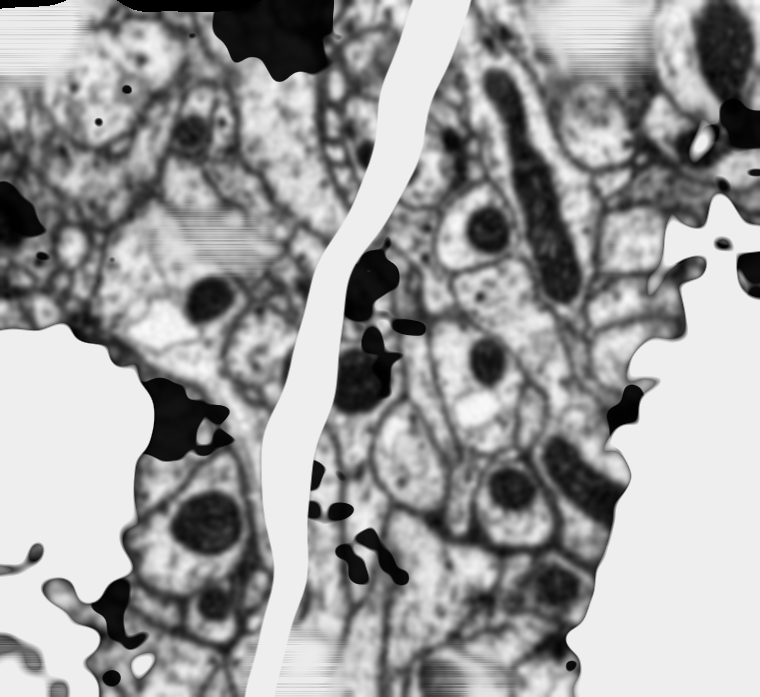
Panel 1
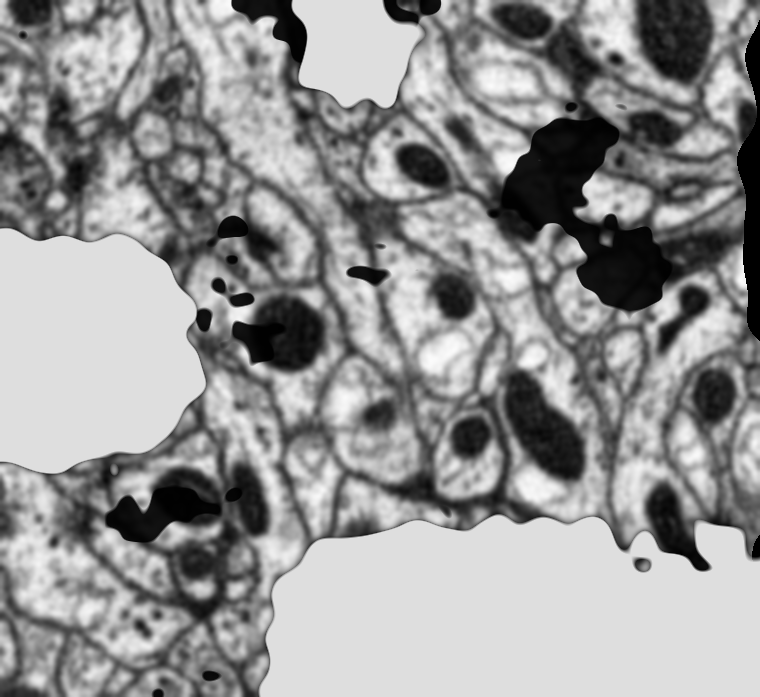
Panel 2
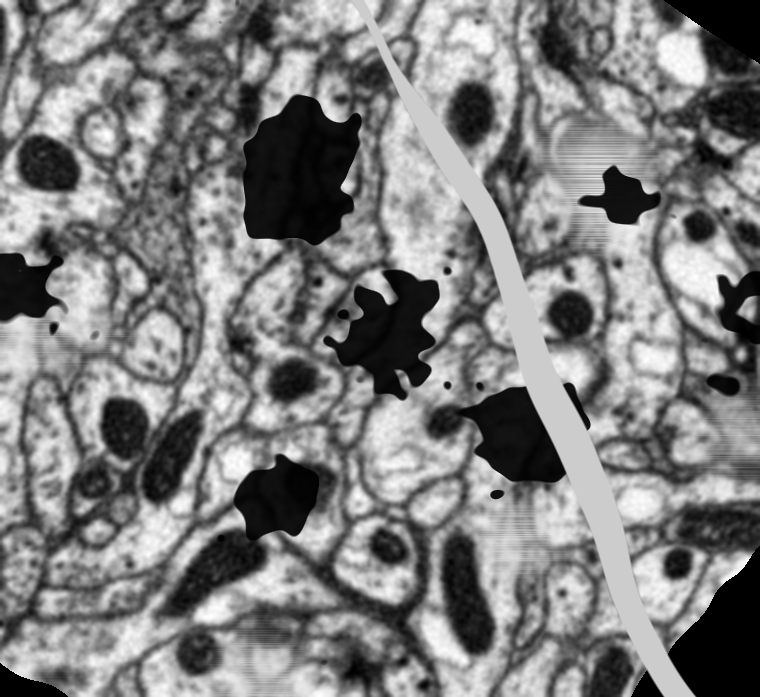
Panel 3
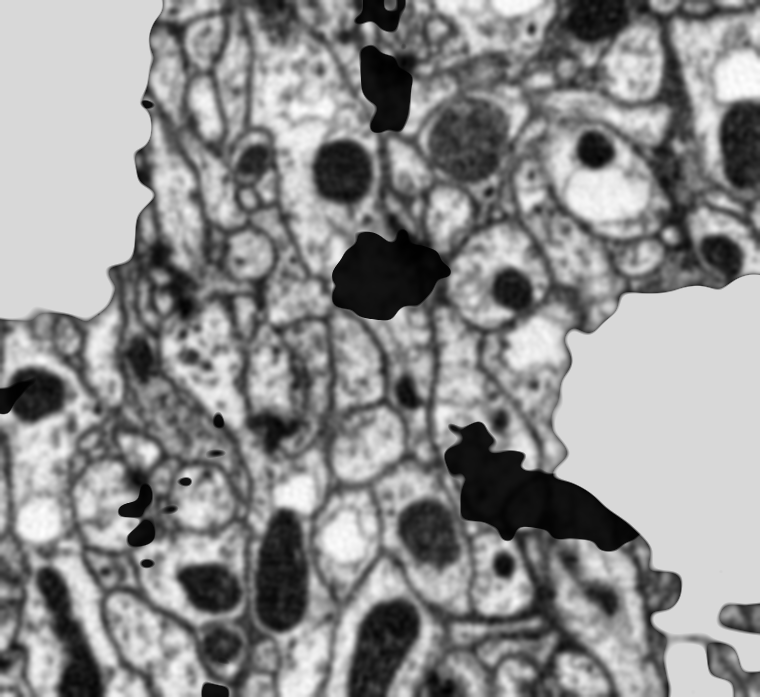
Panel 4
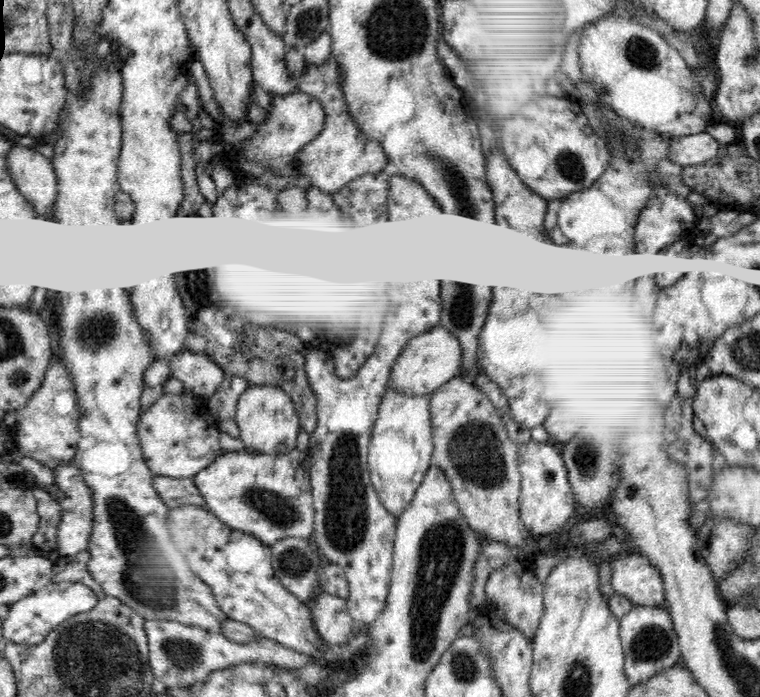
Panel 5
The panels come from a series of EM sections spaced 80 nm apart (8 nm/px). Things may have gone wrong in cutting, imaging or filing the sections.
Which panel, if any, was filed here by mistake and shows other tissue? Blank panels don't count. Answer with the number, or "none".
none

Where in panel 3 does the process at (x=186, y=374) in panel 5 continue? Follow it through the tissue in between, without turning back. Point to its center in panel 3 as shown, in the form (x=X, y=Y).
(x=132, y=277)

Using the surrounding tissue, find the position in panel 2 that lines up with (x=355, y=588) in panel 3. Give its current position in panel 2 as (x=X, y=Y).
(x=457, y=497)

